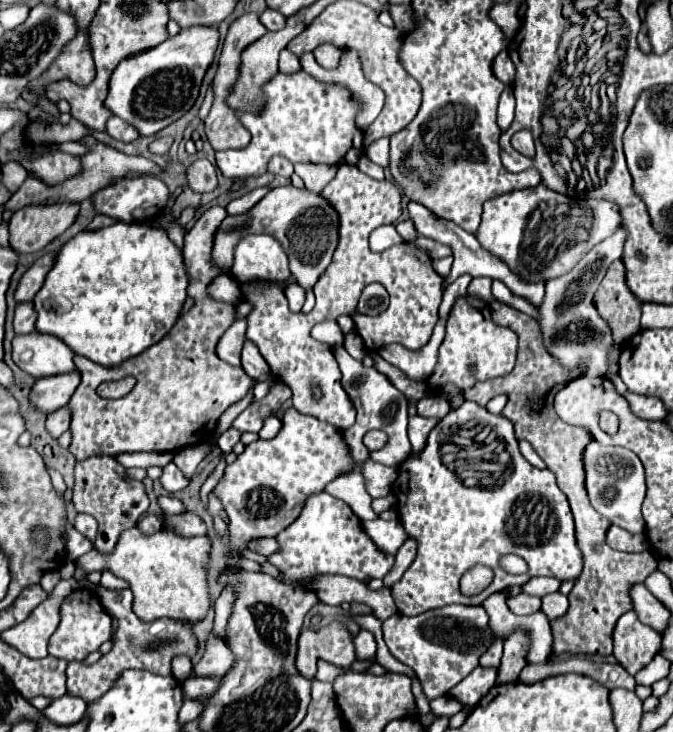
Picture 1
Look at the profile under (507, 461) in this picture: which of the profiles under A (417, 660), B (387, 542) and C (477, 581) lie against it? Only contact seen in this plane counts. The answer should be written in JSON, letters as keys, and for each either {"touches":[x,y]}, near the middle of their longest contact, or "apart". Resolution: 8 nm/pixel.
{"A":{"touches":[438,607]},"B":{"touches":[403,527]},"C":{"touches":[468,570]}}

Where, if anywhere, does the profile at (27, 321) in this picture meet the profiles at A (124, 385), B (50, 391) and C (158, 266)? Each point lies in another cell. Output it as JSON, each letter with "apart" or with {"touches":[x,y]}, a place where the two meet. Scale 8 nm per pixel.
{"A":"apart","B":"apart","C":{"touches":[35,315]}}

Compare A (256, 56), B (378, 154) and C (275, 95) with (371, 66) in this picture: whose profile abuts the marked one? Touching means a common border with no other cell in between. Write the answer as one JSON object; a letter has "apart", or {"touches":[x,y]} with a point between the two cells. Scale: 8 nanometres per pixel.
{"A":{"touches":[293,38]},"B":{"touches":[378,138]},"C":{"touches":[363,138]}}

